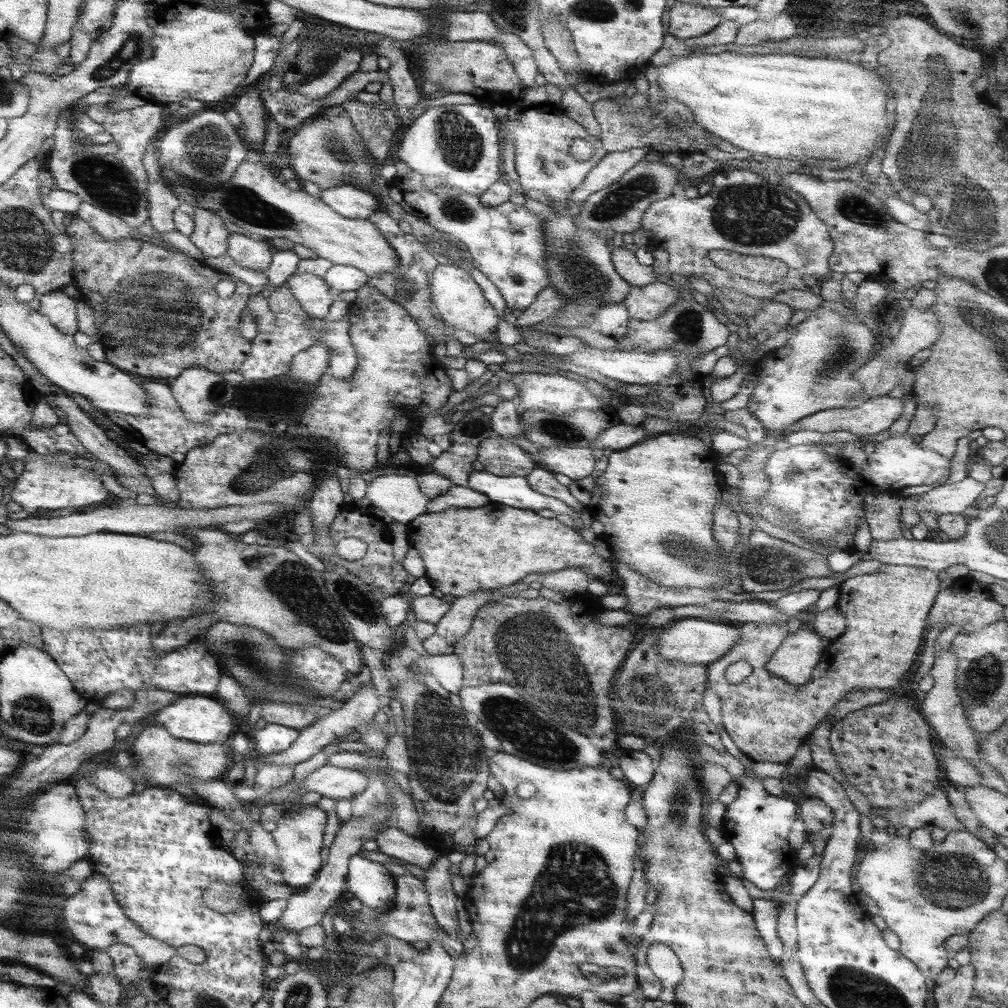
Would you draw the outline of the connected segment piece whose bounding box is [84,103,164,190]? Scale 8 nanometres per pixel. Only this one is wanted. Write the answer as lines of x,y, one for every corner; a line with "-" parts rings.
147,103
138,108
114,112
104,105
93,105
87,108
87,115
93,122
100,124
104,130
112,136
118,145
118,150
113,154
126,170
135,178
137,186
145,190
147,187
147,172
143,165
143,156
147,146
156,139
158,132
162,130
162,118
164,116
164,107

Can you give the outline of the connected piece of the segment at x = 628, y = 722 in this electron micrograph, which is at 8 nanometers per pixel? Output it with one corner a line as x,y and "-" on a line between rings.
666,627
661,628
656,634
644,635
637,646
631,650
624,660
623,665
618,670
616,677
611,683
610,706
615,713
615,727
613,740
618,743
619,738
626,735
634,735
644,740
646,738
662,738
662,736
673,735
687,728
693,734
702,739
708,746
715,748
720,754
725,753
725,748
721,742
719,730
710,721
705,707
702,705
703,692
707,688
707,665
690,663
673,663
661,657
657,651
657,644
661,634

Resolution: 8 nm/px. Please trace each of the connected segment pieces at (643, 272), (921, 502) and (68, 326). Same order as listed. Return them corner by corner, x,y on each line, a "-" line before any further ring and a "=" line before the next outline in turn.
614,243
612,247
612,264
616,272
631,287
641,287
656,281
657,272
653,266
644,266
636,259
634,247
=
968,477
956,484
940,485
919,496
915,504
915,511
916,513
928,511
937,516
962,515
968,506
980,503
980,495
984,489
984,483
=
58,290
49,292
40,299
37,308
62,333
73,335
78,332
77,308
80,302
68,296
68,293

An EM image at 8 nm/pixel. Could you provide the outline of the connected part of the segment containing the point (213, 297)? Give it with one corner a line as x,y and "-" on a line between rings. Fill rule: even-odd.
79,216
73,217
73,221
71,224
68,224
65,231
71,236
72,244
76,246
74,256
72,256
72,282
79,288
81,296
83,296
83,299
80,302
86,302
95,312
95,325
100,331
100,342
103,346
105,360
108,364
112,364
112,366
126,371
127,373
131,373
135,377
152,376
152,378
176,378
180,373
190,367
204,367
206,370
215,372
219,375
223,372
236,372
246,358
248,358
251,343
245,341
241,337
239,331
241,313
245,308
247,298
252,294
251,288
245,282
242,282
239,278
236,278
231,274
229,275
226,272
218,271
206,262
194,260
181,252
171,252
171,250
166,250
166,248
160,248
160,246
156,246
154,243
140,241
134,238
106,240
-
221,280
230,280
230,282
234,282
235,290
228,298
219,297
214,289
214,286

